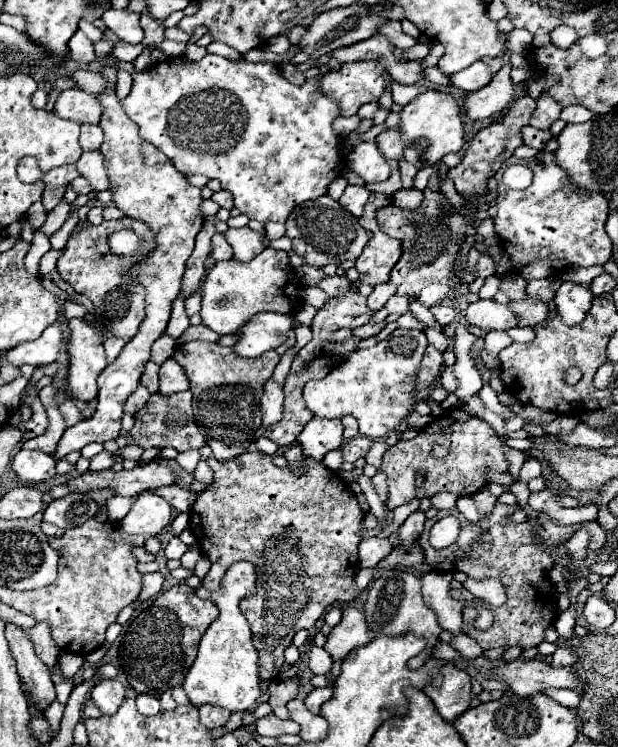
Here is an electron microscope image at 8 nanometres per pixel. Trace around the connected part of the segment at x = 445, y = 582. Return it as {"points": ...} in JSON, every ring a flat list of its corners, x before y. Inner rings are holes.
{"points":[[430,571,422,575,422,597,426,605,438,615,440,627,458,635,462,633,462,607,468,605,466,601,454,599,450,595,450,581,452,573]]}

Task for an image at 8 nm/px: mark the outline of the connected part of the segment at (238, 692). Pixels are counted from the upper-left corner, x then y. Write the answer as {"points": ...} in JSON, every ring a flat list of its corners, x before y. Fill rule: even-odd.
{"points":[[234,563,228,573,220,581,218,591,204,589,202,585,196,589,198,597,212,599,216,607,220,609,220,615,210,623,208,631,204,633,198,649,198,657,192,663,182,689,186,691,188,699,198,707,204,703,218,705,230,711,238,709,252,709,258,695,260,695,260,677,258,677,258,653,252,645,252,633,246,617,242,615,238,603,242,597,252,595,256,591,254,587,256,571,250,563]]}

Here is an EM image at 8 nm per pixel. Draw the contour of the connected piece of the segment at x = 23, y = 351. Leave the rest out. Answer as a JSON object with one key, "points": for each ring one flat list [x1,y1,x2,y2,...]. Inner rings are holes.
{"points":[[52,323,48,325,48,329,44,329,44,333,36,339,36,341,26,341,16,345,14,349,10,349,6,353,8,361,12,365,40,365,40,363,52,363,58,359,60,349,62,349,62,341,64,341,64,333,60,323]]}

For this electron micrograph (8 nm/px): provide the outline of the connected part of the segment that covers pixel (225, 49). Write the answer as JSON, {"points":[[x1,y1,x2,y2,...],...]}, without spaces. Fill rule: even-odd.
{"points":[[212,41,206,49,208,49,208,53,216,53,216,55,226,57,226,59,232,59,232,61,238,61,242,57,240,53,236,53,236,49,232,49,232,47,228,47,228,45,220,43,220,41]]}

